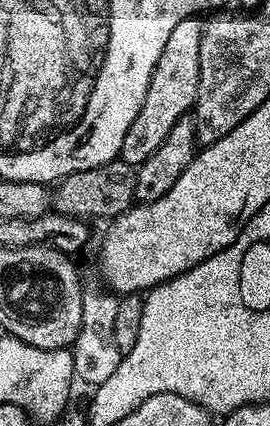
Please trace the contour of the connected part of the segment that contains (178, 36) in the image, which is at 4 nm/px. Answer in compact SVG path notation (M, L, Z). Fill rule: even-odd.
M186 16L169 32L169 40L165 40L165 48L161 48L161 56L156 60L153 76L148 78L149 88L145 92L145 100L139 102L137 116L131 118L129 132L125 132L122 161L138 168L161 144L165 144L165 136L169 136L173 124L181 120L194 107L197 84L200 82L200 36L203 34L202 21L195 16Z

